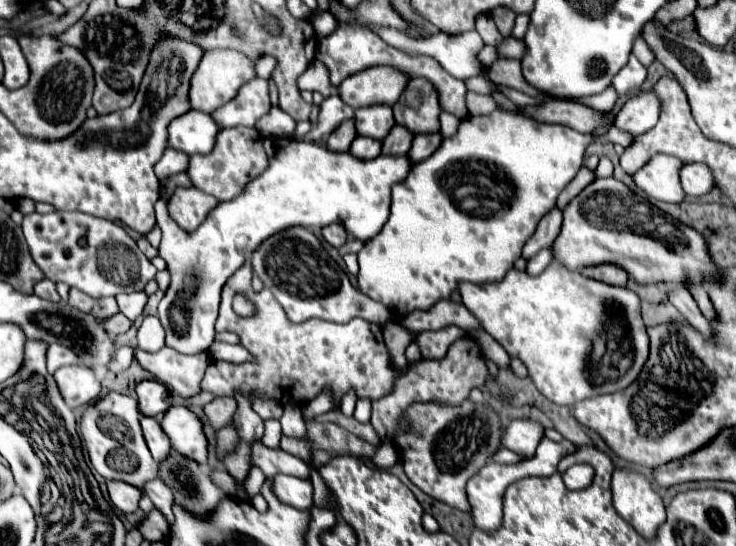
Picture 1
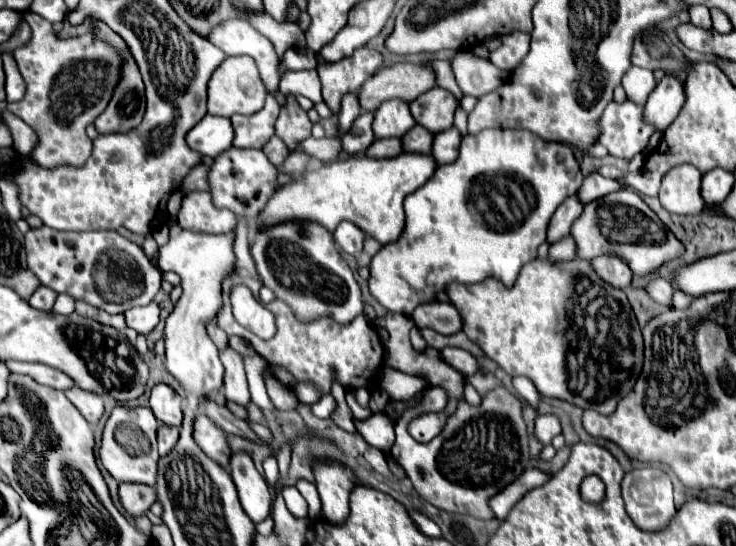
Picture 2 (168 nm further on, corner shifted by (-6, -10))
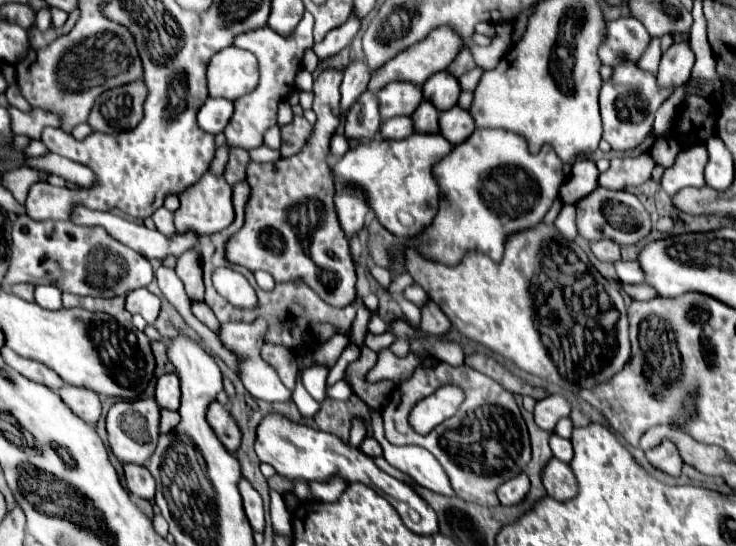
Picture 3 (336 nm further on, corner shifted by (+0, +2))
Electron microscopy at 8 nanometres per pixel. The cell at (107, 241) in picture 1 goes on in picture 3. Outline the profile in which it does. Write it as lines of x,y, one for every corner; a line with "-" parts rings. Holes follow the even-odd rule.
19,216
13,222
11,266
1,288
9,288
17,282
53,284
63,292
79,296
113,298
135,288
145,288
153,280
151,264
145,256
129,246
113,240
105,228
77,228
77,224
43,220
37,222
29,216

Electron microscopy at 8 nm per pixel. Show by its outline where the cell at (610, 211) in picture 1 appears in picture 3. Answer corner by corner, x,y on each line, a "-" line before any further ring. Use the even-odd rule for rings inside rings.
597,188
577,204
577,230
579,236
583,236
587,242
597,242
603,238
609,238
617,242
619,246
633,246
645,240
653,228
651,216
645,210
645,206
639,202
639,198
627,190
607,190

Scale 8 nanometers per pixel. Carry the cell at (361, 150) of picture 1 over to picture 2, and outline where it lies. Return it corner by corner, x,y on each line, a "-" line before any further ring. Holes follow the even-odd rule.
381,138
381,140
375,140
365,154
371,158
393,158
393,156
399,156
401,152
403,152
401,138

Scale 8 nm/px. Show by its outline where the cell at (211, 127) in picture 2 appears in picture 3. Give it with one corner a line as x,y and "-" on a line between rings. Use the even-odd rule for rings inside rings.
209,98
197,114
197,124
203,132
215,136
225,130
231,116
233,116
233,102
221,98

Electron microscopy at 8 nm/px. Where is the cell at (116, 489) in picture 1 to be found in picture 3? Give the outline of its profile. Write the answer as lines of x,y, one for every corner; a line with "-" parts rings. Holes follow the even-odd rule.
125,464
125,482
127,482
127,490
135,496
147,498
151,500
155,496
155,480
151,476
151,472
145,466
137,466
137,464

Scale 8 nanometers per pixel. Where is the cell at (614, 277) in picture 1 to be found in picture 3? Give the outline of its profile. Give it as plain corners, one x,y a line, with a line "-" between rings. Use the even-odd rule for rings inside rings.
599,240
591,244
591,252
601,260
601,262
609,262
615,264
617,260
621,260
621,250
617,244
613,244
613,240

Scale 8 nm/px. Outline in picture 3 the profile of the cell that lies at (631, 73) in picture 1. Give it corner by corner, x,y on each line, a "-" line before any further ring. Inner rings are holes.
653,40
649,44
649,48
645,50
645,54
641,56
641,60
637,62
637,66
643,70
643,72
657,72
657,66
659,66
659,58
661,58
661,50
659,50
659,40

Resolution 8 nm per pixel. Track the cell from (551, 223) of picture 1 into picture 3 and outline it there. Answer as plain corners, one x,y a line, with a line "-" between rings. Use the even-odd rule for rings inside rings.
591,160
575,162
571,174
567,176
567,180
559,190
561,204
577,204
577,200
593,192
597,188
597,176
599,176
599,170
595,162

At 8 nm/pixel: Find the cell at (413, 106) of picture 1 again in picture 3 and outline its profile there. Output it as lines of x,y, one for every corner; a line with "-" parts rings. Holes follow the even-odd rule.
447,70
433,74
423,86
423,100
429,100
439,112
453,108
459,98
459,82

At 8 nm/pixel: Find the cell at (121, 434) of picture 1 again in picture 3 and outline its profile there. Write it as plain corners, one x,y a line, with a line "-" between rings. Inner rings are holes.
141,398
133,402
117,402
107,412
107,440
111,446
111,452
123,462
123,464
147,464
149,456
155,452
157,446
157,434
159,434
159,406
153,398

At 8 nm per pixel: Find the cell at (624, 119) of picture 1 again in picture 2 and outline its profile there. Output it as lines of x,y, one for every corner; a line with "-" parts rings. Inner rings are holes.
663,76
663,80
651,92
645,104
645,120
655,124
659,132
663,132
679,114
685,104
685,88
675,76

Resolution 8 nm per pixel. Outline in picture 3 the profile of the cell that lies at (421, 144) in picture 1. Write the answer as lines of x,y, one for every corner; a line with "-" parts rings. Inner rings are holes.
453,106
445,112
441,112
441,116
439,116
439,134
445,140
449,140
451,144
463,142
465,138
471,136
473,130
475,130
473,118
469,116
467,110
463,110
459,106

